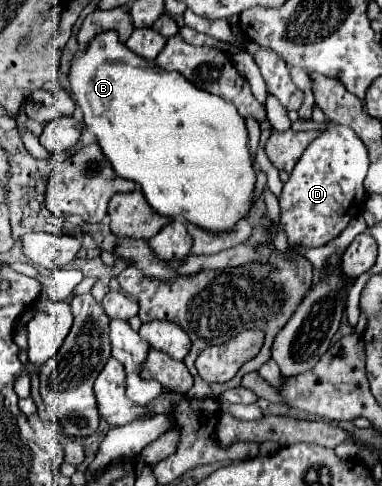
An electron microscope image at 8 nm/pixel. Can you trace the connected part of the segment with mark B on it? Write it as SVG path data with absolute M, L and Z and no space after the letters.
M105 31L105 33L97 35L89 43L89 47L71 63L69 83L71 83L73 99L77 101L77 105L83 111L83 119L85 119L87 129L97 135L97 141L99 141L105 157L111 161L113 169L117 171L117 175L121 175L123 179L131 179L131 181L139 183L145 199L149 201L149 205L157 213L161 213L165 217L177 217L179 215L187 223L193 223L193 225L197 225L201 229L207 229L209 233L229 233L229 231L235 229L237 221L249 217L249 211L251 211L251 207L255 203L255 167L253 167L253 157L251 157L251 151L249 151L249 135L247 135L245 119L237 113L237 109L231 103L227 103L225 99L221 99L221 97L217 97L213 93L197 89L193 83L189 83L177 71L163 71L153 61L141 59L131 49L127 49L125 45L119 43L115 31Z

